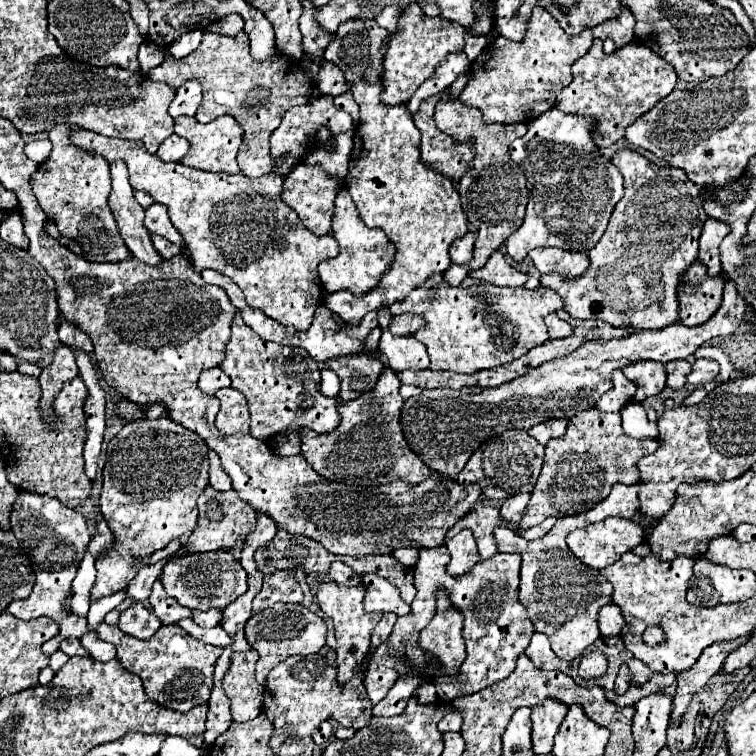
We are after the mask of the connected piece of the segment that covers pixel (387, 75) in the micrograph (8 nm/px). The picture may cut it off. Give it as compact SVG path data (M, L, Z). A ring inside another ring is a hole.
M409 4L405 8L405 16L401 16L401 32L397 36L391 34L387 54L383 60L385 72L383 72L383 86L385 92L381 94L381 100L389 106L395 104L407 104L413 92L433 76L435 66L445 60L447 54L459 52L465 46L463 40L465 34L461 34L461 24L455 24L451 20L445 20L441 16L427 18L419 4Z

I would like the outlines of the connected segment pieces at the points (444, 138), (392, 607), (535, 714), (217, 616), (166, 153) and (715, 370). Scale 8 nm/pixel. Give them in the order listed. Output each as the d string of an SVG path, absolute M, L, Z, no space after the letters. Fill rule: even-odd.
M445 92L423 100L419 110L413 114L413 118L415 118L415 126L421 132L421 160L433 170L457 182L473 162L473 146L471 142L457 144L451 136L443 134L435 126L433 110L441 98L449 100Z
M363 576L363 586L367 588L367 594L365 594L365 610L369 612L395 612L397 616L405 616L411 612L411 606L403 602L401 598L401 592L395 584L387 582L385 578L379 578L379 576Z
M545 700L541 708L531 710L533 720L533 752L535 754L549 754L553 748L553 736L557 734L565 714L567 706L557 704L555 700Z
M211 608L209 612L197 612L197 610L193 610L191 614L193 614L193 616L191 616L193 622L199 624L199 626L205 626L205 628L217 626L217 624L221 624L221 620L223 620L223 612L217 610L217 608Z
M177 134L169 136L167 140L163 140L163 144L157 150L157 156L163 158L165 162L179 162L189 150L189 142Z
M699 358L691 364L691 372L687 374L687 382L693 386L701 386L707 382L713 382L719 374L719 364L709 358Z

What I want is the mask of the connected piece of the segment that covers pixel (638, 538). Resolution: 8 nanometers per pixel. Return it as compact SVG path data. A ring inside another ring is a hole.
M605 518L589 528L573 530L567 536L571 552L591 568L605 568L617 562L625 552L643 542L641 528L633 520Z

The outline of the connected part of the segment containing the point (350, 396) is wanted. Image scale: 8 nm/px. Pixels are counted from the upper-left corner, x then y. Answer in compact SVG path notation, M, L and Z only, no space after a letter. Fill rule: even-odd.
M365 352L365 356L347 356L329 360L327 366L331 366L337 376L341 378L341 400L355 400L363 392L369 392L375 384L379 374L383 372L381 364L371 358L371 354Z

